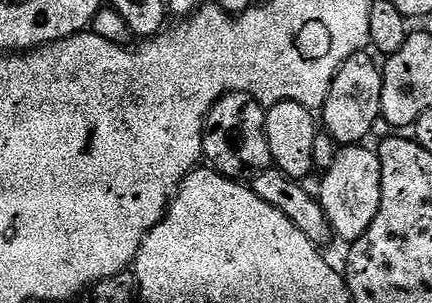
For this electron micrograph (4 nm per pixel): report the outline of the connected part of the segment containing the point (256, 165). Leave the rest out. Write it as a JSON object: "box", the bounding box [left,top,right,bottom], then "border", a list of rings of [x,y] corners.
{"box":[202,94,274,180],"border":[[[226,94],[208,112],[202,133],[202,156],[205,165],[226,178],[252,180],[260,172],[271,169],[274,157],[266,131],[267,107],[250,94]]]}

